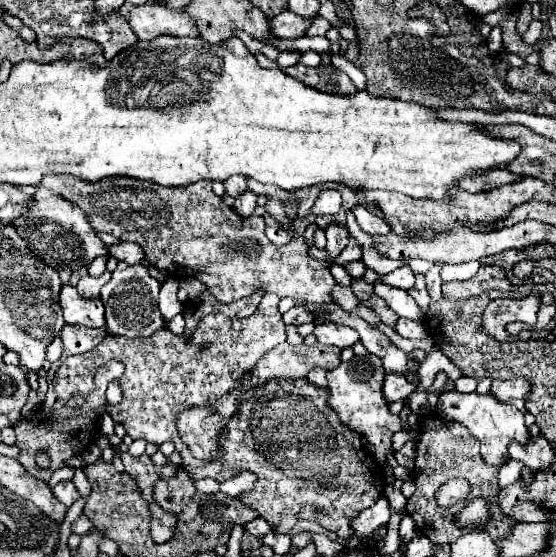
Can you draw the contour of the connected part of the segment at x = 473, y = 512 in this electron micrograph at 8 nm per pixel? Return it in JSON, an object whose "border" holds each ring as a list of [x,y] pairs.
{"border":[[[475,498],[459,514],[455,514],[453,522],[459,528],[467,528],[467,526],[487,526],[491,522],[491,514],[489,514],[489,508],[487,508],[485,498]]]}

